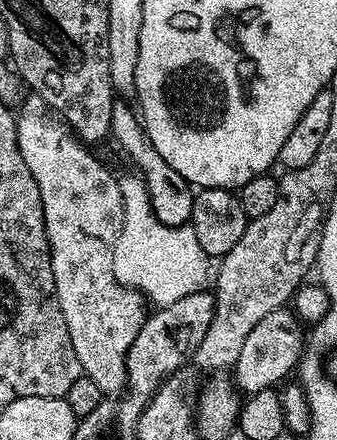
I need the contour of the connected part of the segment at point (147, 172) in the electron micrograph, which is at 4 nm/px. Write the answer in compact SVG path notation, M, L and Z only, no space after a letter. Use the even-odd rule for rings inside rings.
M126 102L115 103L111 112L110 136L118 139L123 150L134 159L135 166L139 168L135 169L146 183L150 205L158 221L167 224L169 228L189 225L195 189L184 178L180 178L180 174L176 174L176 170L172 170L172 166L168 166L168 162L160 158L160 154L156 154L156 146L152 146L152 138L148 138L139 113L128 105L130 104Z

